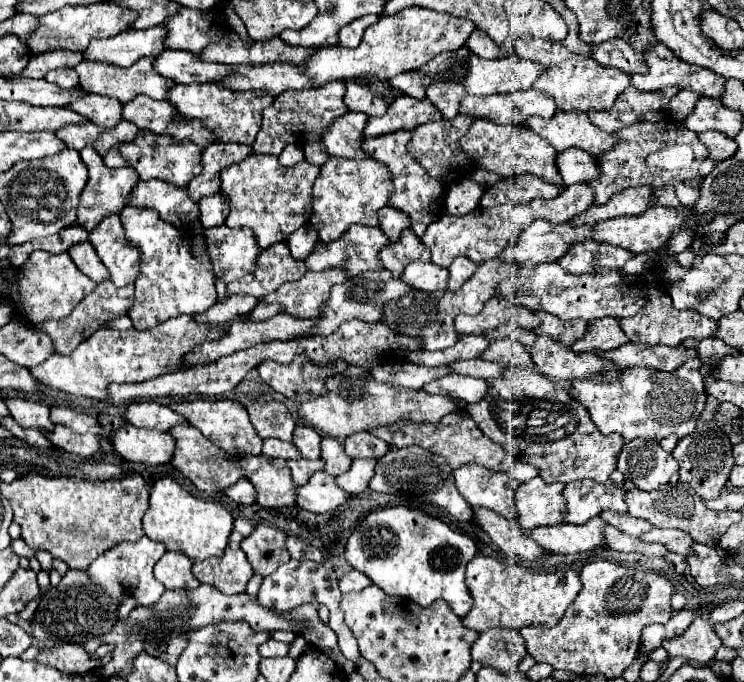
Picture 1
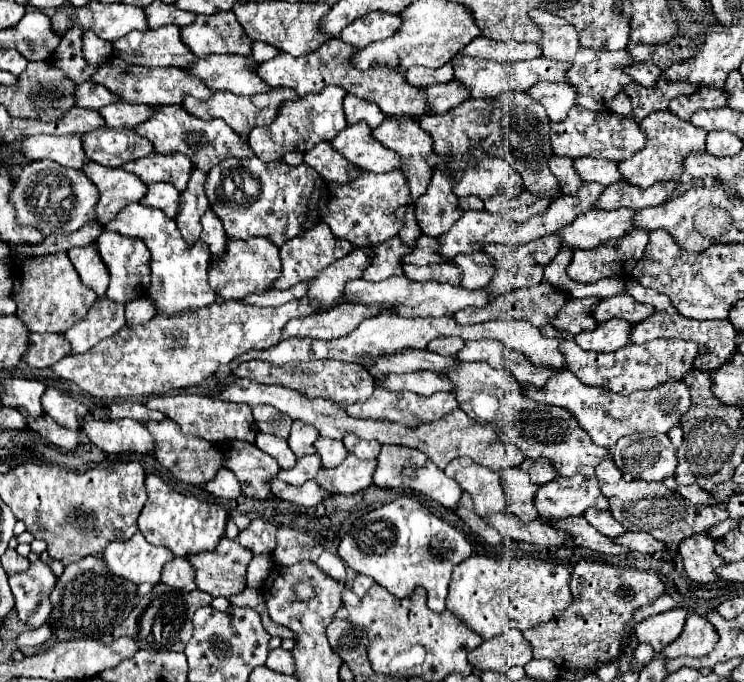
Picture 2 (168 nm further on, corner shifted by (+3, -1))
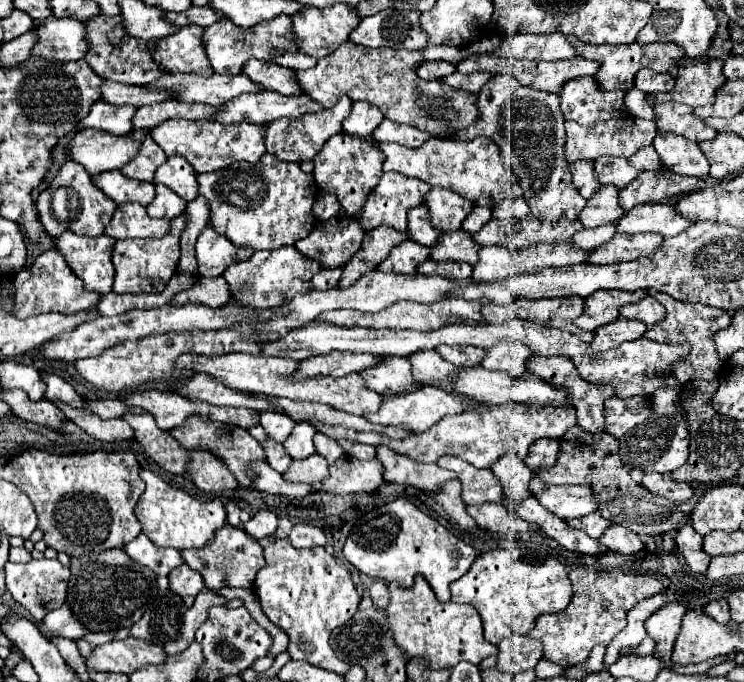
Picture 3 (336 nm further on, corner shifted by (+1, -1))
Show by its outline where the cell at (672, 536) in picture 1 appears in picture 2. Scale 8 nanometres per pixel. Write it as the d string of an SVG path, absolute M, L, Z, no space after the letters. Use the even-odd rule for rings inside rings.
M627 531L625 535L617 537L615 539L619 545L625 545L633 551L639 551L639 553L655 553L655 551L665 551L665 543L663 541L657 541L653 537L649 537L649 533L633 533L633 531Z

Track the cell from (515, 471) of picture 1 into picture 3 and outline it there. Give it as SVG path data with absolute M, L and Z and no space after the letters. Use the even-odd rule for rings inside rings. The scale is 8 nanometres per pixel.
M575 425L575 429L571 429L571 433L567 433L567 437L561 441L561 455L555 467L543 473L535 473L535 477L553 485L589 485L601 517L639 535L663 535L667 531L677 531L683 523L689 523L687 513L679 509L673 511L673 501L655 497L655 493L647 493L643 487L639 487L639 483L631 479L621 463L617 439L609 433L583 433L583 429Z

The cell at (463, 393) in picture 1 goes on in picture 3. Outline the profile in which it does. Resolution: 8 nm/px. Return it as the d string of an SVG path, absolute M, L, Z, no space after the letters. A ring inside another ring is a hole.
M383 355L381 359L383 361L379 361L379 365L373 365L371 369L363 369L359 373L365 381L365 387L385 397L411 389L415 381L411 377L411 363L407 361L407 357Z

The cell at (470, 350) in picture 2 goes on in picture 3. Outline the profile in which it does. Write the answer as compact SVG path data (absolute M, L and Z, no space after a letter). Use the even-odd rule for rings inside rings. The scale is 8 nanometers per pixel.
M501 341L499 345L487 349L487 357L485 361L481 361L481 367L485 369L497 369L497 371L505 371L511 377L523 377L527 373L527 361L533 357L535 353L517 341Z

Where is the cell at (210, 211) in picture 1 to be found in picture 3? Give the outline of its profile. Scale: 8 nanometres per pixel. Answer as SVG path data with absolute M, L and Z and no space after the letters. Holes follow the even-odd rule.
M209 225L199 235L195 249L201 277L219 277L229 265L247 261L253 255L251 247L231 245L231 241L219 237L219 233L215 233L215 229L211 229Z

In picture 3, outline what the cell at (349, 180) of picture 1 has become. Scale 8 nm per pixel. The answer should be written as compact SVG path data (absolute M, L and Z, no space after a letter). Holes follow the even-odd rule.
M383 173L379 185L365 201L365 207L363 207L361 215L357 215L357 219L365 231L375 229L379 225L389 225L393 229L407 229L407 211L417 205L423 205L429 191L431 191L431 185L427 185L419 179L411 179L411 177L405 177L399 173Z

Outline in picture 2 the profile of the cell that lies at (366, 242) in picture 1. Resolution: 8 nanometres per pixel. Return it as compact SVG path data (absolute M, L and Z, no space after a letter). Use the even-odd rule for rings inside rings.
M391 237L383 243L373 245L371 265L363 271L365 281L383 281L391 275L401 275L401 257L409 253L409 247L397 241L397 237Z

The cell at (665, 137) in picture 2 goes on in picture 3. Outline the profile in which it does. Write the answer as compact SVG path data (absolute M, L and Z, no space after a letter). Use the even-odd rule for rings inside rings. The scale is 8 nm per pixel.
M667 101L661 105L655 105L657 113L657 125L659 131L675 131L691 141L707 141L715 139L715 129L705 125L703 119L693 115L693 109L689 105L677 103L677 101Z

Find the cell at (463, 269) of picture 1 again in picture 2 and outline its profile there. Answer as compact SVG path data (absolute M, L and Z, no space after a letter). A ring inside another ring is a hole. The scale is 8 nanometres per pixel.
M487 253L457 255L453 263L461 269L459 285L463 289L483 289L489 283L489 273L493 271L493 265L489 265Z

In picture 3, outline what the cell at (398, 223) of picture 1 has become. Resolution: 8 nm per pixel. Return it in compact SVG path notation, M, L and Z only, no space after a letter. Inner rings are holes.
M425 205L409 211L409 239L417 241L425 247L431 247L437 243L439 235L441 235L441 231L431 225L429 209Z

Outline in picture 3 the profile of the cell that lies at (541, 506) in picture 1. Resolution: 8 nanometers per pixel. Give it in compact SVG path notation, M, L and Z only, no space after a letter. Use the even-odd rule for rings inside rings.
M507 451L503 457L499 457L493 465L491 471L499 479L503 493L509 501L519 503L531 497L529 493L529 481L533 479L533 473L527 469L527 465L517 457L515 451Z

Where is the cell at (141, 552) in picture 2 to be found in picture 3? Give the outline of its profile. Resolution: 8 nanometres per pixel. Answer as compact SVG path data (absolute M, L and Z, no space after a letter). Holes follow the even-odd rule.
M139 535L137 539L133 539L127 547L125 547L127 555L133 561L139 561L141 565L151 567L157 575L169 575L175 567L183 565L181 553L171 549L171 547L157 547L155 543L149 541L147 535Z

